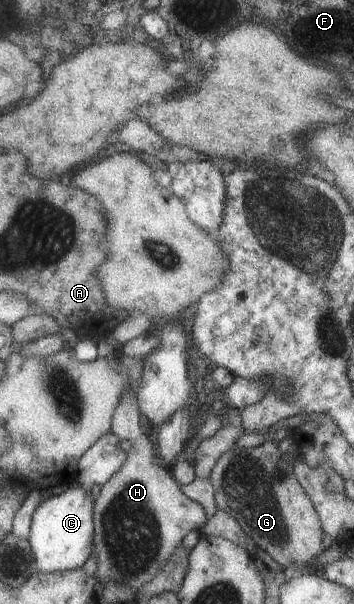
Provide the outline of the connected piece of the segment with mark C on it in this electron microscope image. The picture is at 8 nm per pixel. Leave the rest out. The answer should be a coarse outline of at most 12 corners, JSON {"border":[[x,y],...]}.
{"border":[[77,480],[40,502],[27,538],[38,571],[83,566],[93,506]]}

